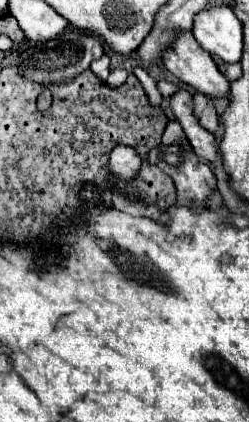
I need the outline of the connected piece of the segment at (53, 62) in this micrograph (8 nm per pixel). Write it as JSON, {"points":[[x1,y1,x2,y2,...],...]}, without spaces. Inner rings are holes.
{"points":[[68,25,68,29,54,37,52,41,46,41,46,43,40,43,36,47,30,47,26,49,24,53,18,55,18,61,16,61,16,67,20,69,20,73,28,79,34,79,38,83,48,83,48,81,66,81,66,79,74,79,78,73,86,71,90,67,90,63,98,57,104,55,104,49,102,49,102,41,94,35,88,35,72,25]]}

